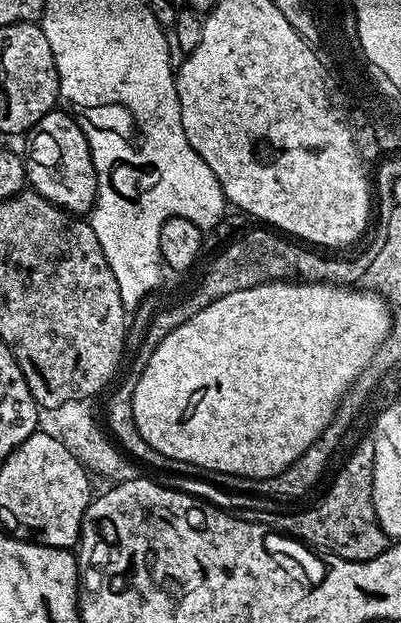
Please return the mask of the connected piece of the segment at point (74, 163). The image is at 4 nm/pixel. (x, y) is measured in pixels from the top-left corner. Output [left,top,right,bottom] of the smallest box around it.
[24,109,98,217]

